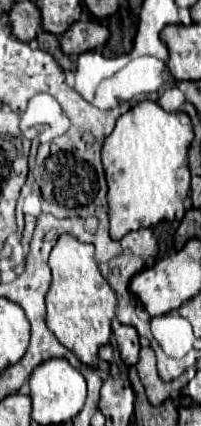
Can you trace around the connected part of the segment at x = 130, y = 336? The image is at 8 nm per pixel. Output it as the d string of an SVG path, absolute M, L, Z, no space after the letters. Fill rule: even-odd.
M116 324L114 338L116 338L116 344L118 344L118 350L120 350L124 364L134 366L138 362L138 352L140 352L140 340L138 340L136 328Z

